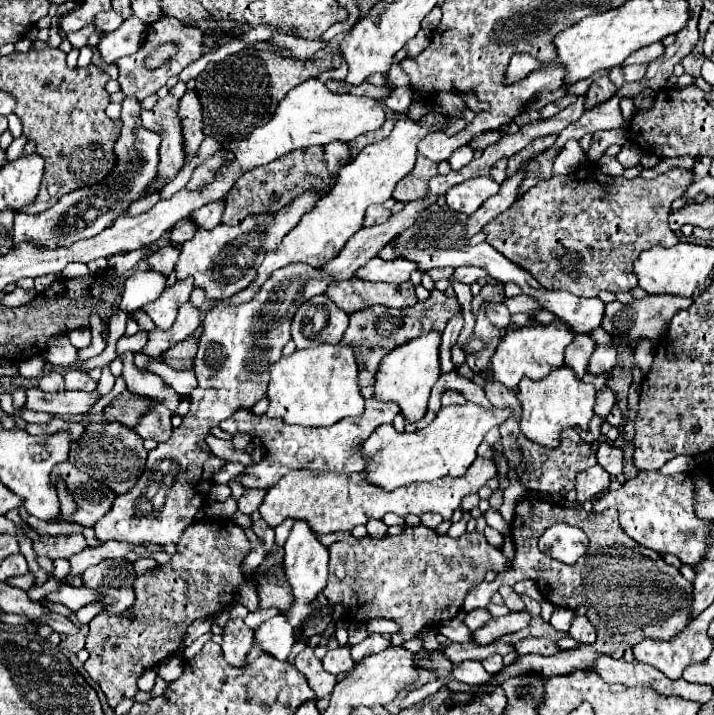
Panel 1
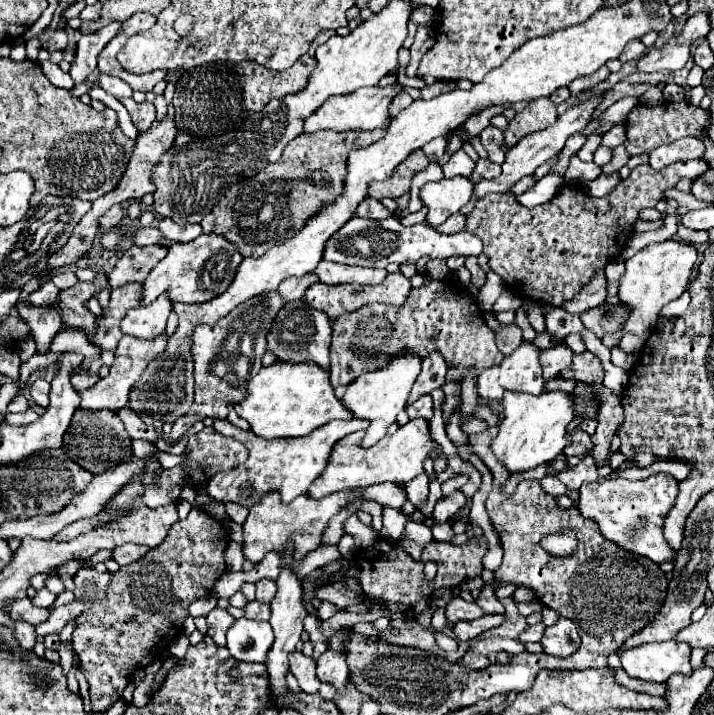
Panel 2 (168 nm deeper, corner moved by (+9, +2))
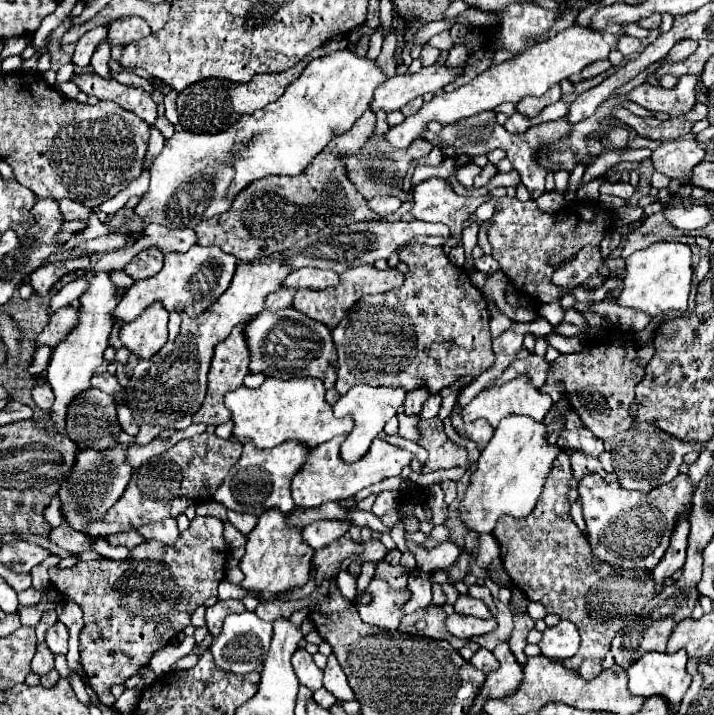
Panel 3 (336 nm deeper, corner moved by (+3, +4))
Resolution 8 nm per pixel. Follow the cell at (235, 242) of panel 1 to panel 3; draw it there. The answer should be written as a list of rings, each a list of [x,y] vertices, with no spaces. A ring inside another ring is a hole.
[[[192,246],[184,254],[166,254],[164,268],[146,280],[138,280],[132,288],[124,292],[124,298],[112,310],[114,322],[132,322],[144,308],[160,302],[168,312],[184,312],[190,318],[206,312],[230,286],[236,270],[236,258],[224,254],[218,246]]]

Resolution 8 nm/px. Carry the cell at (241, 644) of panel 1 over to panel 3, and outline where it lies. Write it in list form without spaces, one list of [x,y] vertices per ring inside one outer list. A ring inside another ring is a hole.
[[[218,600],[212,608],[206,608],[206,626],[212,636],[220,634],[222,622],[228,614],[238,614],[244,612],[244,604],[240,600]]]

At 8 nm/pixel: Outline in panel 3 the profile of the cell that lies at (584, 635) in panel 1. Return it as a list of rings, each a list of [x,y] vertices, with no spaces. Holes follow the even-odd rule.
[[[560,620],[558,626],[546,628],[542,632],[542,640],[538,646],[542,650],[542,656],[546,656],[546,658],[566,660],[576,654],[578,646],[580,646],[580,636],[578,636],[576,626],[572,626],[572,622]]]

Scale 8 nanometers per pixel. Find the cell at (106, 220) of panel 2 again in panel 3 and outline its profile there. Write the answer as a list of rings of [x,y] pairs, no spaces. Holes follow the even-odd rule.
[[[60,200],[60,214],[64,216],[64,220],[88,220],[88,208],[84,208],[82,204],[76,204],[72,200]]]

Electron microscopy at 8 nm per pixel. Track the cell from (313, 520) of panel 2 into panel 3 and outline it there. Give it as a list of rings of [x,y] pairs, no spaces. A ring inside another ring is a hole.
[[[266,510],[260,514],[256,528],[248,536],[246,554],[240,562],[240,570],[244,572],[240,586],[254,592],[260,602],[280,600],[282,594],[302,588],[310,578],[310,558],[314,550],[302,542],[300,534],[300,528],[292,528],[284,522],[284,514],[280,514],[280,510]]]

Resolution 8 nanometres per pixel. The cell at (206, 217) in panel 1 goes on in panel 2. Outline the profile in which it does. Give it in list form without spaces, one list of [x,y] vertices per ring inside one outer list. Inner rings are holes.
[[[162,218],[158,228],[164,234],[164,238],[170,242],[190,242],[202,234],[200,224],[176,224],[170,218]]]

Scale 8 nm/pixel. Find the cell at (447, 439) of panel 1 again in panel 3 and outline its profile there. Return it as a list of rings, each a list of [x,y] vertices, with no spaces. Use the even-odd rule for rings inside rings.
[[[332,438],[332,440],[316,446],[316,450],[308,454],[306,462],[298,470],[298,474],[292,478],[292,486],[290,486],[296,508],[310,510],[310,508],[322,506],[324,502],[350,498],[356,492],[360,492],[362,488],[368,488],[370,484],[376,484],[390,476],[398,476],[402,472],[402,468],[410,464],[410,458],[412,458],[410,452],[376,438],[372,442],[370,450],[358,462],[346,464],[346,462],[340,462],[340,444],[342,442],[344,442],[344,438]]]

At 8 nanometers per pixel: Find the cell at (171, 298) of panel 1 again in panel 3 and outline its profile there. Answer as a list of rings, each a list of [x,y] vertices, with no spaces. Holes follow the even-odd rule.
[[[150,306],[140,314],[140,318],[120,328],[120,340],[140,360],[148,360],[166,344],[166,324],[168,312],[160,310],[160,306]]]

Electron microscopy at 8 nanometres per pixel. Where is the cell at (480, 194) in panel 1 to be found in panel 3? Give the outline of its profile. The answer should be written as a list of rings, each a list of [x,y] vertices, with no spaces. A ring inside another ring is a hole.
[[[430,178],[412,188],[414,208],[410,214],[416,220],[442,222],[450,232],[462,232],[462,224],[472,216],[472,212],[492,197],[506,196],[506,188],[500,187],[482,198],[458,196],[452,192],[450,184],[442,178]]]

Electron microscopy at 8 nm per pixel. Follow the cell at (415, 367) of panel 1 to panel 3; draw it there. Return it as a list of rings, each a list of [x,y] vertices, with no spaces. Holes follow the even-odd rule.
[[[354,386],[350,388],[350,392],[346,392],[344,396],[340,396],[340,400],[334,404],[334,416],[336,418],[344,418],[350,416],[354,420],[354,428],[348,434],[348,438],[344,440],[344,444],[340,446],[340,458],[344,462],[356,462],[358,458],[364,456],[364,452],[370,448],[372,440],[376,438],[376,434],[380,430],[384,430],[384,424],[396,416],[398,406],[404,404],[406,392],[400,388],[372,388],[372,386]]]

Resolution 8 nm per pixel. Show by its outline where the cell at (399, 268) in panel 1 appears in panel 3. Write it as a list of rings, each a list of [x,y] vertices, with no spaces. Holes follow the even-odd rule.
[[[300,268],[288,274],[282,282],[284,288],[310,288],[310,290],[324,290],[328,286],[336,286],[338,274],[332,270],[318,270],[318,268]]]

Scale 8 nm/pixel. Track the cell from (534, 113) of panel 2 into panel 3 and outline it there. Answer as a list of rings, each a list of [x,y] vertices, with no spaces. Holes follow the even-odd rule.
[[[552,86],[552,90],[548,90],[548,94],[536,98],[536,96],[528,96],[528,98],[522,98],[518,104],[516,104],[516,110],[522,112],[524,116],[538,116],[548,104],[560,100],[562,92],[560,92],[560,86]]]

